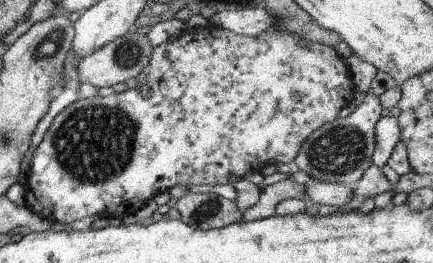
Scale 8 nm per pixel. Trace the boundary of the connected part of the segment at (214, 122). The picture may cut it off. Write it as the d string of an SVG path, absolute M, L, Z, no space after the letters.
M206 25L201 31L186 30L167 43L157 45L151 49L147 65L137 75L137 86L126 89L121 93L113 93L107 97L89 97L78 99L61 109L53 117L45 131L42 140L33 150L29 160L29 170L24 183L23 198L25 208L35 215L49 221L59 221L70 224L84 217L97 215L99 217L117 217L135 214L149 199L156 194L165 192L175 185L223 185L233 184L232 178L242 178L247 172L258 172L263 165L287 164L293 162L293 157L299 151L299 145L307 140L315 129L320 129L325 123L330 123L337 118L337 112L349 104L354 93L348 69L344 60L337 56L334 49L327 45L311 43L307 39L295 39L289 33L265 32L257 36L247 36L232 33L225 29L217 29Z

